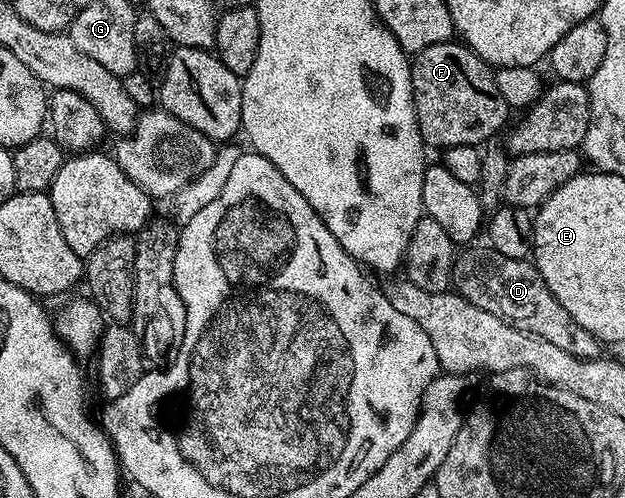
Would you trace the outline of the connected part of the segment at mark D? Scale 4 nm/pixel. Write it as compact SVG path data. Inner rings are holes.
M473 249L462 250L465 252L462 255L460 252L453 261L452 286L456 294L479 309L487 309L487 313L495 313L495 317L520 331L530 331L532 335L543 337L543 341L551 341L551 345L559 345L559 349L575 357L596 359L602 354L599 340L587 333L587 329L583 329L583 325L579 325L579 321L559 305L559 301L555 301L555 293L547 289L547 281L543 281L529 259L503 257L503 253L492 249L469 250Z

